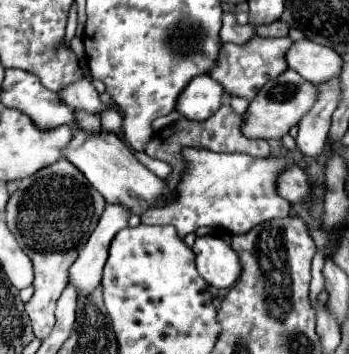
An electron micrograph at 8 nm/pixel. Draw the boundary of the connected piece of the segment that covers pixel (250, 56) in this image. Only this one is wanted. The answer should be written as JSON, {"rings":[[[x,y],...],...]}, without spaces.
{"rings":[[[253,37],[243,45],[221,43],[219,57],[215,61],[215,67],[209,71],[209,77],[213,77],[223,87],[225,95],[231,95],[231,97],[235,95],[251,101],[267,81],[273,81],[281,75],[281,71],[287,71],[285,53],[291,45],[293,41],[289,37],[281,37],[281,39]]]}

